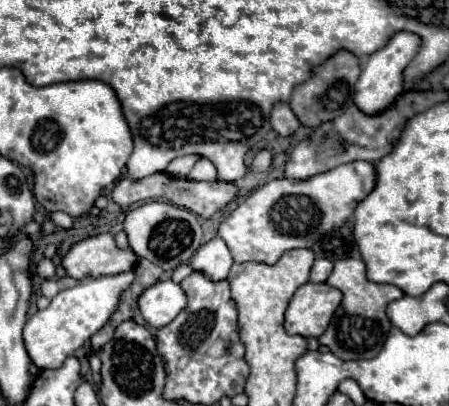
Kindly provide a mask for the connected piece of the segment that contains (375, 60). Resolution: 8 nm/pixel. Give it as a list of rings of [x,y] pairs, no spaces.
[[[398,31],[394,35],[390,35],[388,43],[374,51],[372,55],[368,55],[368,59],[362,65],[362,75],[356,83],[356,93],[354,93],[354,103],[358,105],[360,111],[372,115],[378,113],[380,109],[388,107],[394,103],[394,99],[398,99],[398,95],[402,95],[404,91],[404,69],[408,67],[408,63],[414,59],[414,55],[420,51],[422,47],[422,39],[416,33],[410,31]]]

